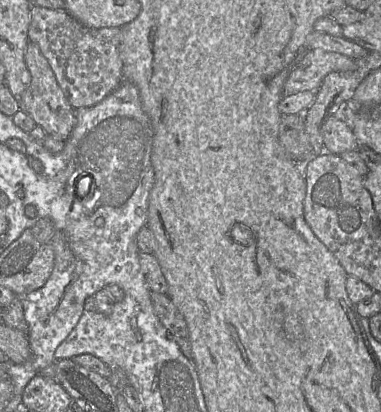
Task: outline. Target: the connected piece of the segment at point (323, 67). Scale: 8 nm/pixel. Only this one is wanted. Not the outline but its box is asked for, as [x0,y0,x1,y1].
[284,48,355,96]

